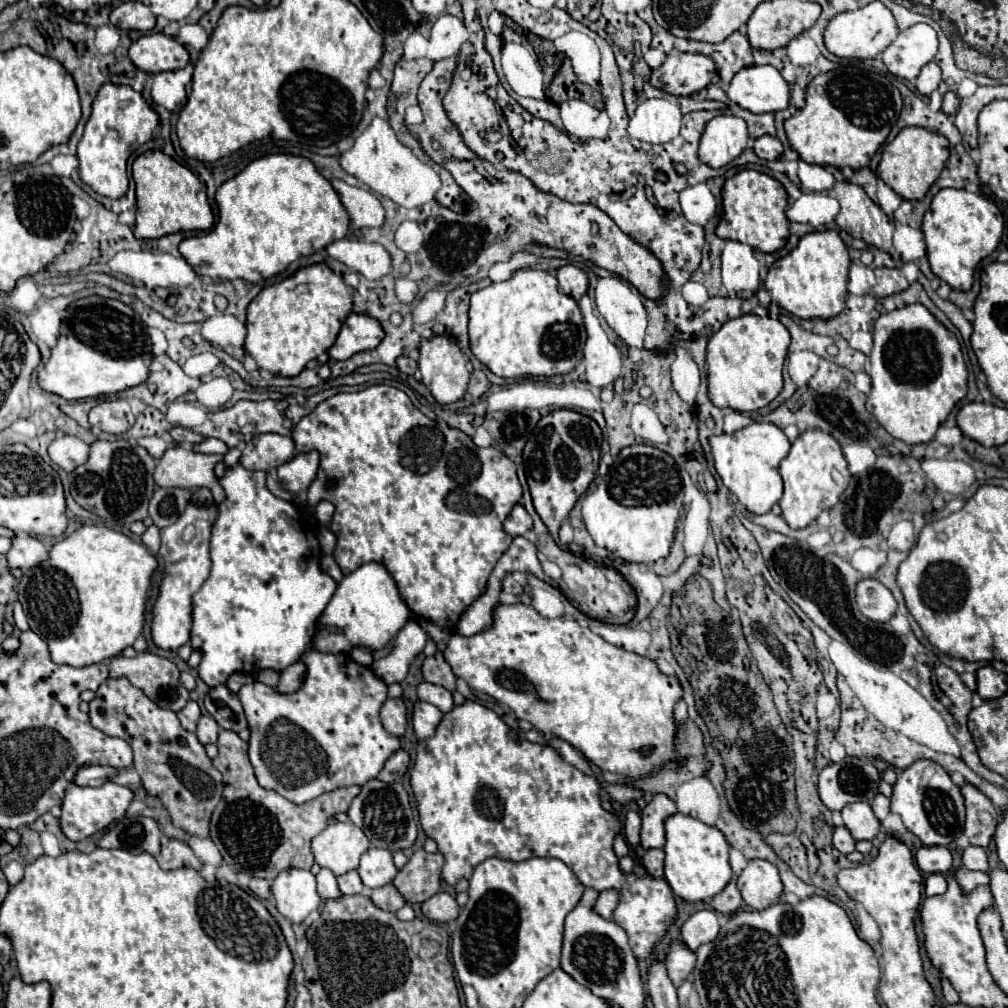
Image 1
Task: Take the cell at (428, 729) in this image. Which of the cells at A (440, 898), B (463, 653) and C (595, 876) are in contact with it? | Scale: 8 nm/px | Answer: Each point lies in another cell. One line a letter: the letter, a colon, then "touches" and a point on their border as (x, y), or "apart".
A: apart
B: apart
C: touches (435, 730)

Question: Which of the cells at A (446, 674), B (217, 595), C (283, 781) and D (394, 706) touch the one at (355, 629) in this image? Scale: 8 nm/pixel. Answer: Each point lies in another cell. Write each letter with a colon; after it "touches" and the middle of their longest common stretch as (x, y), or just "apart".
A: apart
B: touches (321, 613)
C: touches (329, 652)
D: apart

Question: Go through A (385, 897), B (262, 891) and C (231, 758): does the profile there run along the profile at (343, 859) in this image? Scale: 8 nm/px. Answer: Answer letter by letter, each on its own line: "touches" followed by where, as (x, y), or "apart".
A: apart
B: apart
C: touches (315, 836)

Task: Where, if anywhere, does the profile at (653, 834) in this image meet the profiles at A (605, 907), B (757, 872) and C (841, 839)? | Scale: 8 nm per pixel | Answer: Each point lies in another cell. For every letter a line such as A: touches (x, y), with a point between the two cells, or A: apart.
A: apart
B: apart
C: apart

